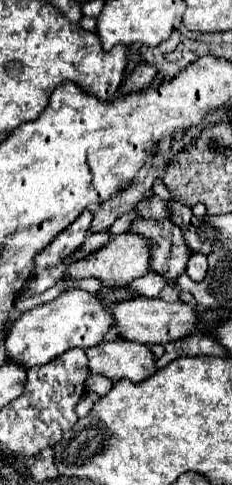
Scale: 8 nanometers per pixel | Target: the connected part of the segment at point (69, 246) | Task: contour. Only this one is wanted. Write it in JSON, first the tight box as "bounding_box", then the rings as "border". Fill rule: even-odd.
{"bounding_box":[34,209,92,269],"border":[[[86,209],[86,211],[82,211],[82,215],[72,225],[68,225],[64,231],[60,231],[54,237],[52,243],[42,253],[38,253],[34,257],[34,267],[36,269],[54,267],[62,259],[66,259],[70,253],[74,253],[82,245],[86,233],[90,229],[90,223],[92,223],[92,213]]]}

